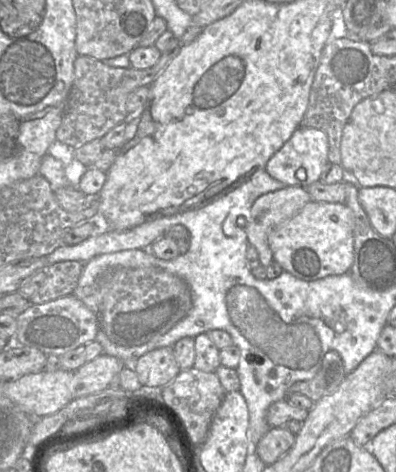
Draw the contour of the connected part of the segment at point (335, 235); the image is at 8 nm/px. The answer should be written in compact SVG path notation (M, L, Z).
M310 201L268 234L273 260L284 271L305 280L349 273L354 261L354 214L345 203Z

